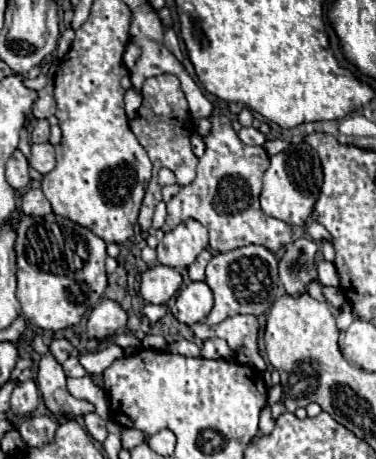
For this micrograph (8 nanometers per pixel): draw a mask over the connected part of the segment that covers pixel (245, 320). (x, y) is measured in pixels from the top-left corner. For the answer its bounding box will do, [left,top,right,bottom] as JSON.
[192,315,267,371]

